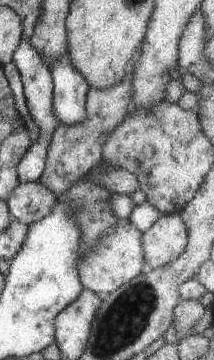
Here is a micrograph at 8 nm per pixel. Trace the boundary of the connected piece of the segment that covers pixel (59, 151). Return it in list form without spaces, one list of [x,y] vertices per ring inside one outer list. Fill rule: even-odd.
[[[132,68],[125,80],[111,88],[90,88],[86,96],[86,116],[77,126],[57,125],[46,152],[46,163],[38,182],[46,186],[55,197],[65,194],[73,184],[81,182],[102,158],[102,148],[109,132],[113,132],[122,119],[133,109]]]

